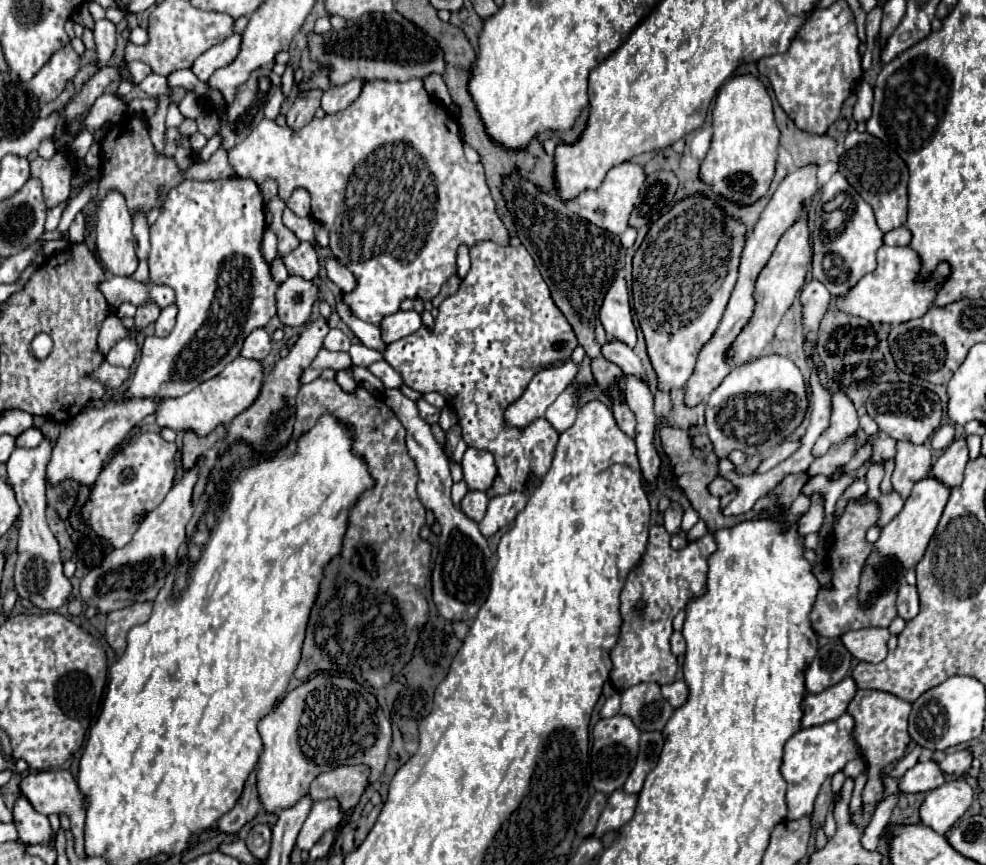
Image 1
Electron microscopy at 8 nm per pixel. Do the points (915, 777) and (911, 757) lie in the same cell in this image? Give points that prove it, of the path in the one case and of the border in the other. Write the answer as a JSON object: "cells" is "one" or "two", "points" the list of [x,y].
{"cells":"two","points":[[901,777],[906,773],[906,770],[913,768],[919,762]]}

